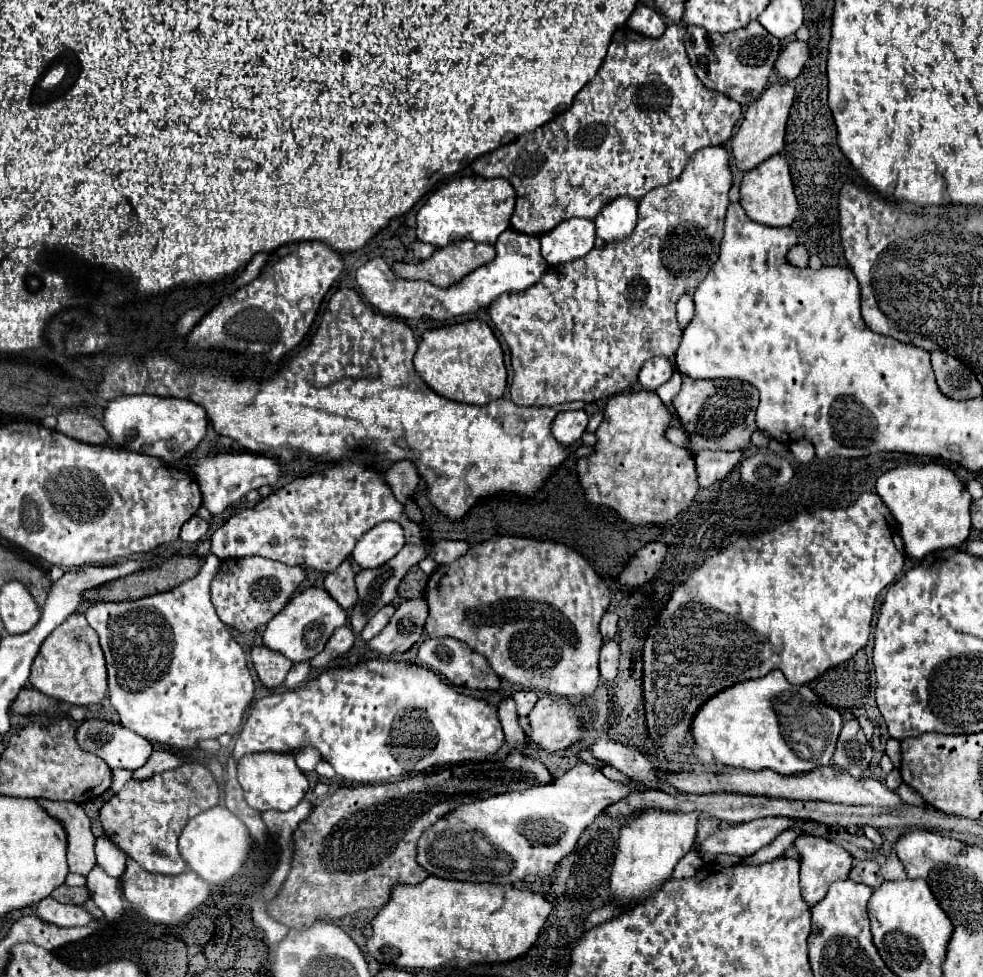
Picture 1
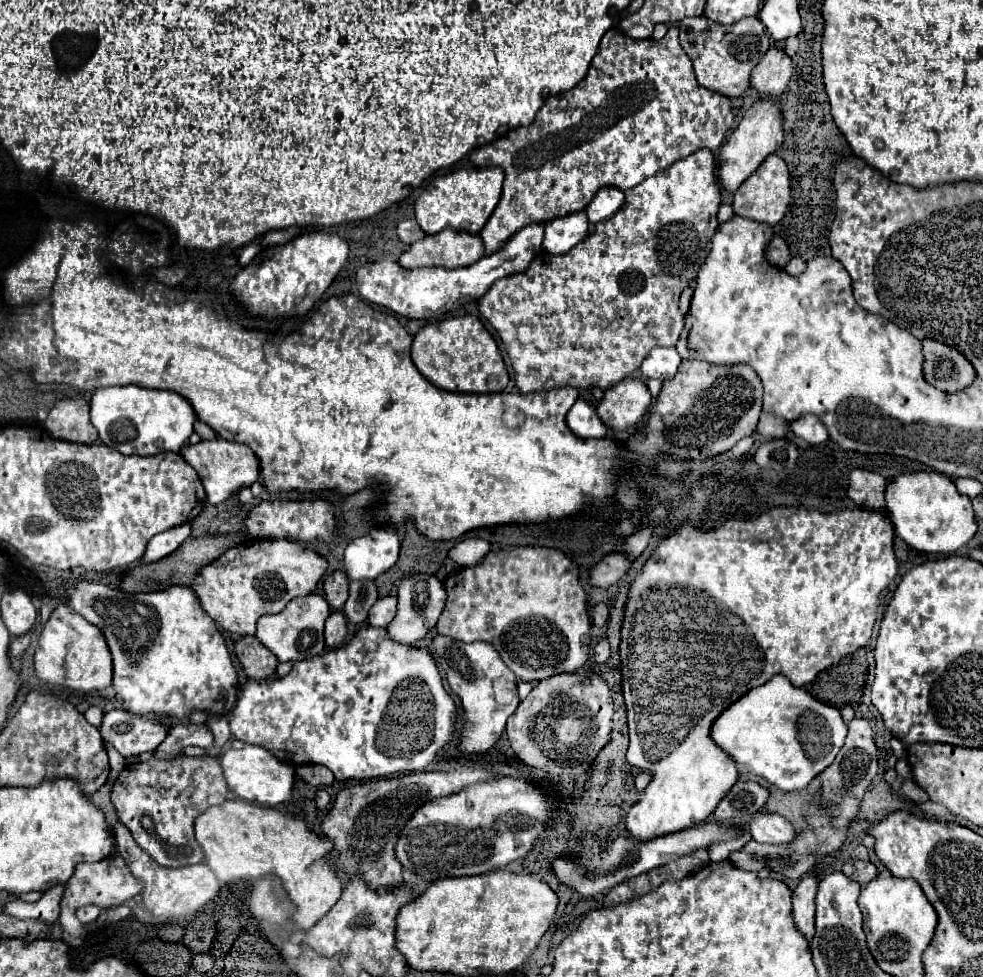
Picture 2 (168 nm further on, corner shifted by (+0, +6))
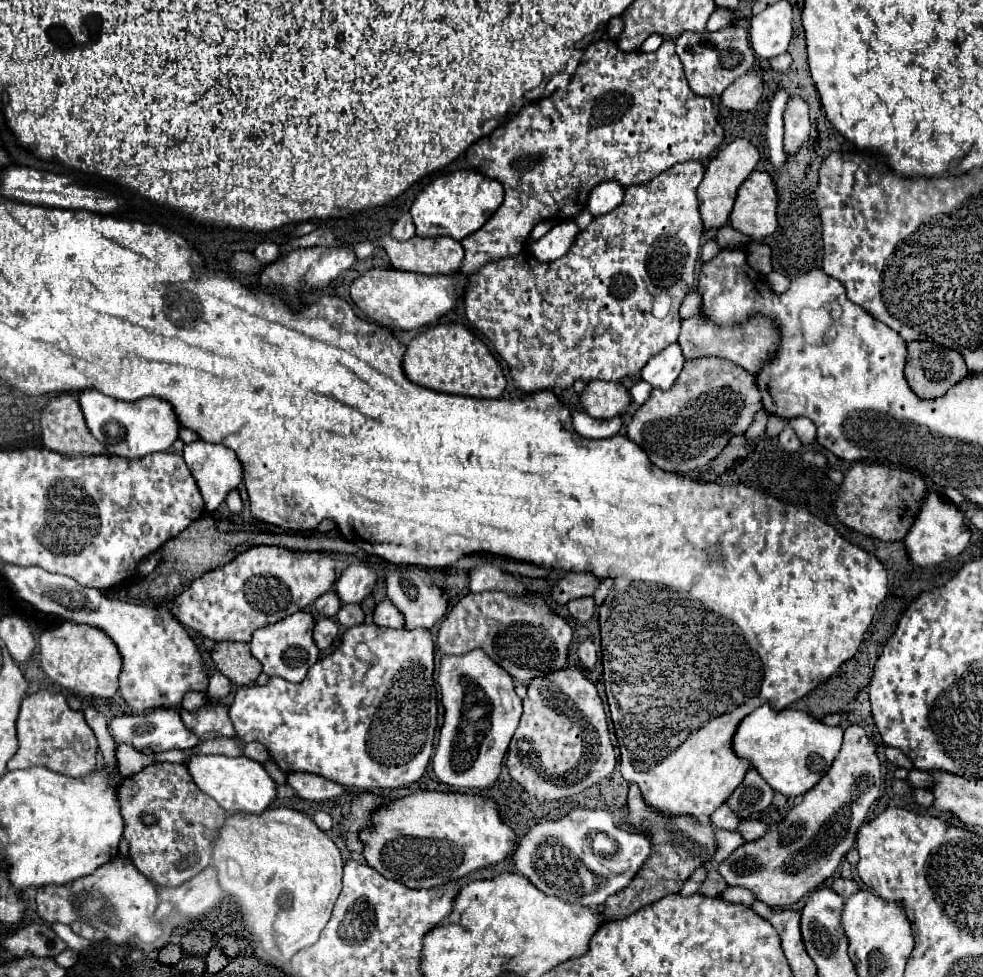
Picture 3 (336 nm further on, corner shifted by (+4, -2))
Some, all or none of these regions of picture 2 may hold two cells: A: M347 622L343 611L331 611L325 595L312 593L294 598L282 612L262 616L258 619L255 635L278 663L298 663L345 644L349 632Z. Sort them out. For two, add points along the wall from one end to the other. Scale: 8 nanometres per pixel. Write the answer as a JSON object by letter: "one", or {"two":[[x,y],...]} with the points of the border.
{"A":{"two":[[331,611],[323,626],[323,638],[327,649]]}}

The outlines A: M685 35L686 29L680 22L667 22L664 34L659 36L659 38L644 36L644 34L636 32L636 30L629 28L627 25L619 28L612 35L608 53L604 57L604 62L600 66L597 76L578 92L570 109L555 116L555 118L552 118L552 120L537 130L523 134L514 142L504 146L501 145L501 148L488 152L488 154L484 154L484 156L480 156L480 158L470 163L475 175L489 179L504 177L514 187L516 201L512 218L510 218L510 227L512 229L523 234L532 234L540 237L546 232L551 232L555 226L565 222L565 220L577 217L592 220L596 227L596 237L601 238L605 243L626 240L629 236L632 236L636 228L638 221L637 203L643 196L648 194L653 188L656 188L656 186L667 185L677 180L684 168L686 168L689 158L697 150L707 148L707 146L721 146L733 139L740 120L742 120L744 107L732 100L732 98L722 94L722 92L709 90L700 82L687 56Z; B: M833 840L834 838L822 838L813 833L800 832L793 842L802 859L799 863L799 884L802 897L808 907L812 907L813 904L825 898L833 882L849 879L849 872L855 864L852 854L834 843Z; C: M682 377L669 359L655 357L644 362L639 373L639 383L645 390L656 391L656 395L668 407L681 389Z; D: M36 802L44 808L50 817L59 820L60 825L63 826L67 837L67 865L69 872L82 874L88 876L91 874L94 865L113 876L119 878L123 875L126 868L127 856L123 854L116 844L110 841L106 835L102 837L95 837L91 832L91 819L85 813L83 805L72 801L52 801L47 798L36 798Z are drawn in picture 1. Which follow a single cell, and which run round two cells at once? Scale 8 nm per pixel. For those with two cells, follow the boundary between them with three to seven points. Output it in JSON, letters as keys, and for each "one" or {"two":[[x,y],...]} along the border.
{"A":{"two":[[637,202],[626,196],[612,199],[599,210],[594,220]]},"B":"one","C":{"two":[[674,368],[670,378],[655,390]]},"D":{"two":[[97,837],[94,840],[96,864]]}}

